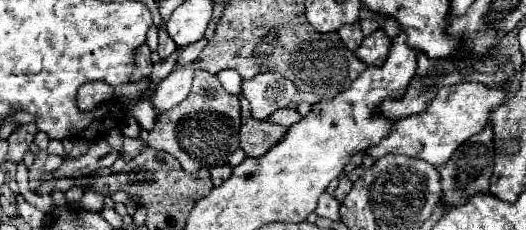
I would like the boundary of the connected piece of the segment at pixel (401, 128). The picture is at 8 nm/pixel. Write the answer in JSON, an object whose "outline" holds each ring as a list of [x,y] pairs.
{"outline":[[[467,81],[463,85],[445,87],[437,93],[437,97],[431,101],[427,111],[423,111],[421,115],[411,115],[395,121],[389,135],[383,137],[379,145],[369,147],[365,153],[371,155],[373,159],[379,159],[389,153],[405,155],[405,157],[423,159],[433,167],[441,167],[461,143],[465,143],[471,135],[477,135],[483,131],[491,111],[497,109],[503,101],[505,101],[503,89],[487,89],[481,83]]]}

